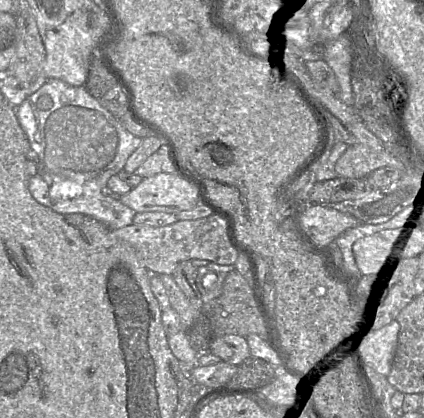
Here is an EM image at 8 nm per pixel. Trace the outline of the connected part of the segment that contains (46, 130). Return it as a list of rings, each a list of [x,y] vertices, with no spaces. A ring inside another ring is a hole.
[[[48,79],[37,92],[29,95],[16,108],[16,116],[31,152],[36,155],[38,173],[29,178],[28,188],[38,203],[60,214],[92,217],[112,230],[133,224],[136,212],[120,200],[105,196],[103,189],[107,188],[107,181],[124,168],[129,156],[142,143],[142,138],[127,131],[84,86],[73,87],[59,79]]]

